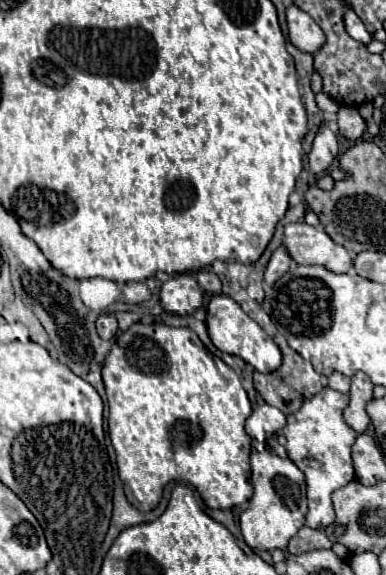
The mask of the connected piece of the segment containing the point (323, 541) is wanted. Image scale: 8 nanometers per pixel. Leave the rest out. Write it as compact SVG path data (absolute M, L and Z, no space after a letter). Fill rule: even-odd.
M303 526L291 540L289 540L289 554L303 554L319 548L331 548L331 540L321 530L313 530L309 526Z

